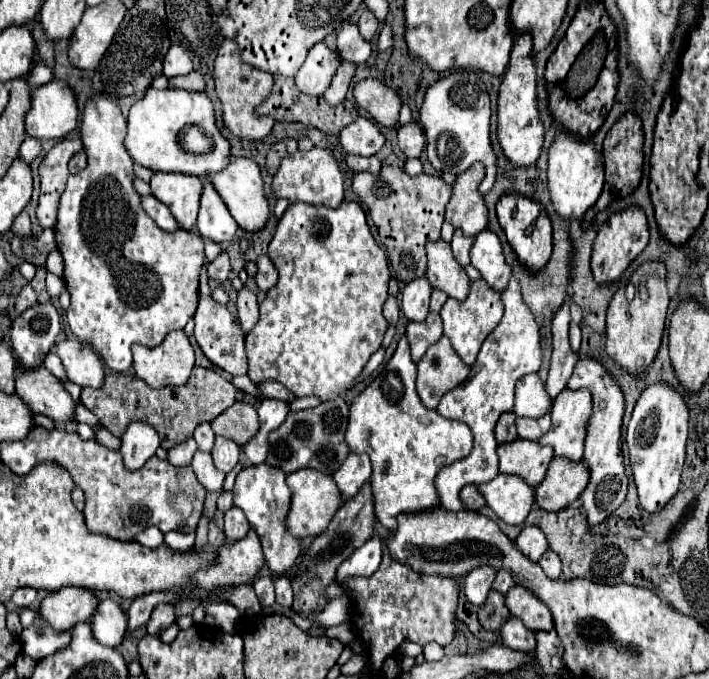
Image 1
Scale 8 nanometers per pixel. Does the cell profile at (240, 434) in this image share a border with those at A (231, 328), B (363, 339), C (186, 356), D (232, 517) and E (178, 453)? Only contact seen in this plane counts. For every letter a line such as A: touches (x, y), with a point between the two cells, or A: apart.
A: apart
B: apart
C: apart
D: apart
E: apart

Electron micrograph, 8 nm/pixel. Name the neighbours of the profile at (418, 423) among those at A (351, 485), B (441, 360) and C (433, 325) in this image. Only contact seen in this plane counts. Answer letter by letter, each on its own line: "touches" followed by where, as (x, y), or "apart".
A: touches (371, 468)
B: touches (417, 392)
C: touches (409, 349)

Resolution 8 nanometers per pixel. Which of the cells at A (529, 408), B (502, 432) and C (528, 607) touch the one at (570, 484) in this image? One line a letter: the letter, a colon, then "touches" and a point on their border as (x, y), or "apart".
A: apart
B: apart
C: apart

